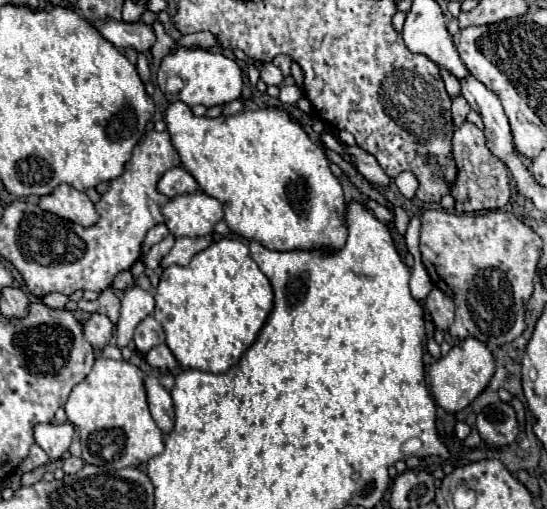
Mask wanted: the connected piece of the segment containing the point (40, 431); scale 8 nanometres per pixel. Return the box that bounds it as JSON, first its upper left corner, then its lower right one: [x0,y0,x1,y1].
[34,423,74,459]

